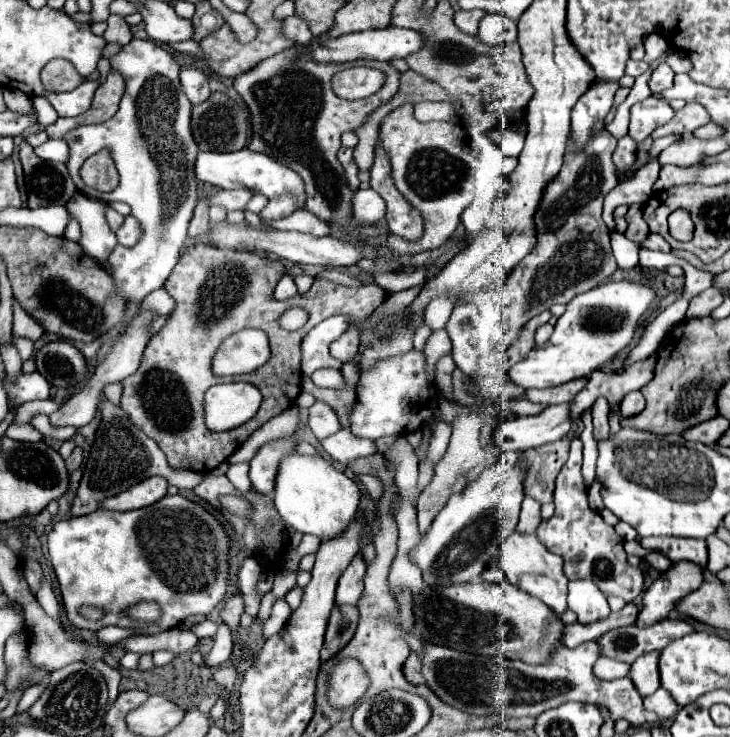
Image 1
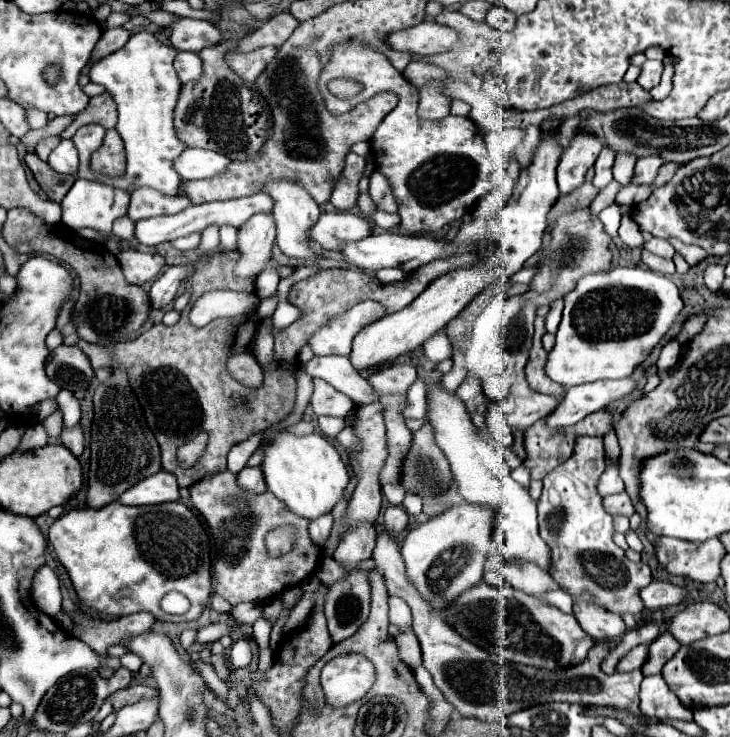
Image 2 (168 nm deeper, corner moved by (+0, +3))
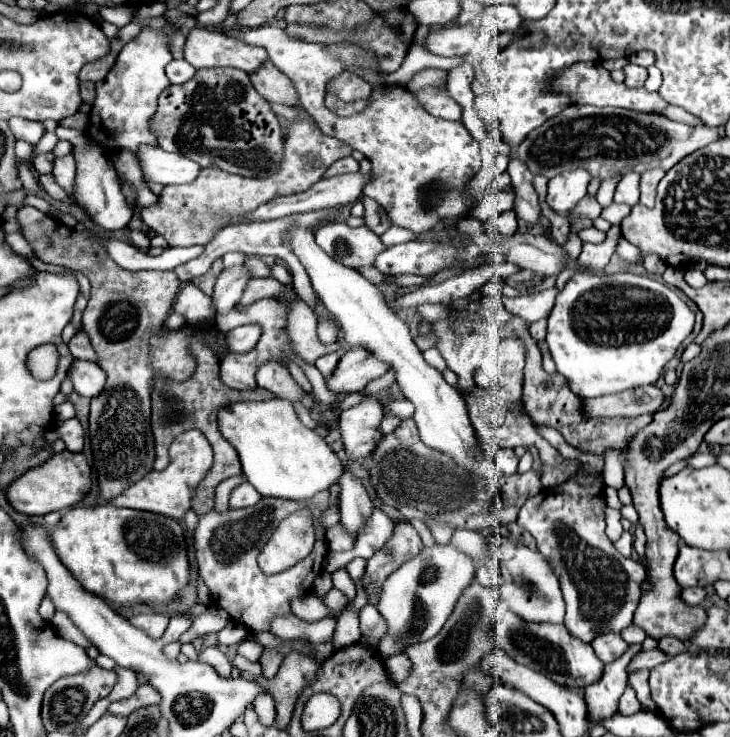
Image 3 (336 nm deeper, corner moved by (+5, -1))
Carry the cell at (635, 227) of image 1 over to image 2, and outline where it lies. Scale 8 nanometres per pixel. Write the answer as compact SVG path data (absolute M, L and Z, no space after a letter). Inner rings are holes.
M668 239L668 243L672 243L674 249L676 249L678 253L682 253L684 259L686 259L690 265L696 265L698 261L702 261L702 257L706 257L706 253L704 253L700 247L696 247L696 245L684 245L684 243L680 243L678 239Z

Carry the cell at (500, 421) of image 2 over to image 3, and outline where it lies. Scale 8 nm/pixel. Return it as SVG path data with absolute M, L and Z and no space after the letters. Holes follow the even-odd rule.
M501 449L497 455L497 467L501 469L503 475L517 475L517 463L519 459L515 457L513 449Z

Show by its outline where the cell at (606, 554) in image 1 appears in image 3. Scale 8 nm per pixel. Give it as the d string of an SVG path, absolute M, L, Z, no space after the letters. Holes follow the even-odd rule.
M569 479L527 499L517 517L517 523L537 539L537 549L559 573L567 603L565 627L583 643L591 643L603 631L619 633L633 621L645 579L643 563L623 557L605 535L603 505L603 485L583 487Z

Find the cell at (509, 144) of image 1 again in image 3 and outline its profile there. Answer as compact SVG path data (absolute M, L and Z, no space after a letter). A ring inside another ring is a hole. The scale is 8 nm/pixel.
M487 193L485 199L467 213L467 217L473 217L477 221L487 221L507 209L513 209L513 201L515 193Z

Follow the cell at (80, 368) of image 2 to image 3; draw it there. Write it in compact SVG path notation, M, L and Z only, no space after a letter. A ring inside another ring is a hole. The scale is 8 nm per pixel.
M75 359L71 365L71 379L73 379L73 387L79 395L83 397L97 397L107 381L105 371L91 361L79 361Z

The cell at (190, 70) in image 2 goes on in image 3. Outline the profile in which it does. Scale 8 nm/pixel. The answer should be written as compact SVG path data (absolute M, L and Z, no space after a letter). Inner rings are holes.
M185 59L181 61L171 61L167 65L167 77L171 83L187 83L195 75L195 67L189 65Z

